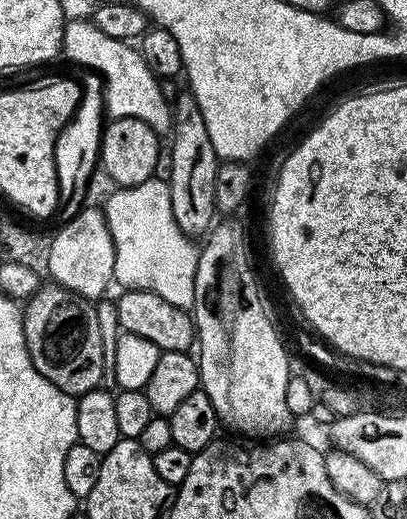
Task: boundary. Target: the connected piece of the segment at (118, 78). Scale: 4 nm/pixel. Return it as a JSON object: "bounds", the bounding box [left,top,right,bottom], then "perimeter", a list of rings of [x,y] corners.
{"bounds":[63,21,169,126],"perimeter":[[[69,21],[64,27],[63,57],[77,62],[80,66],[89,66],[92,70],[104,74],[108,81],[108,102],[106,98],[106,110],[112,118],[137,118],[151,126],[164,126],[164,107],[169,104],[166,101],[165,91],[156,94],[161,83],[150,80],[147,69],[142,68],[142,59],[139,49],[123,42],[115,42],[107,38],[101,30],[92,25],[91,21]]]}

